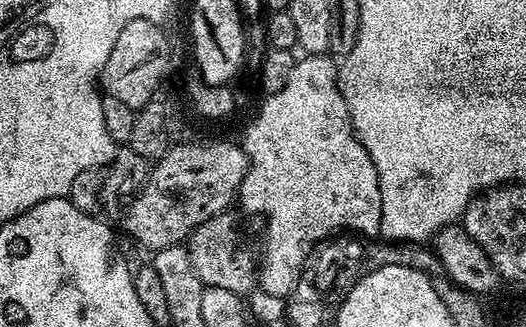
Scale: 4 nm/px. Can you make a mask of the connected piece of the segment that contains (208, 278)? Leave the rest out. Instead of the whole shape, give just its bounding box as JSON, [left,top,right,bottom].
[187,211,259,295]

